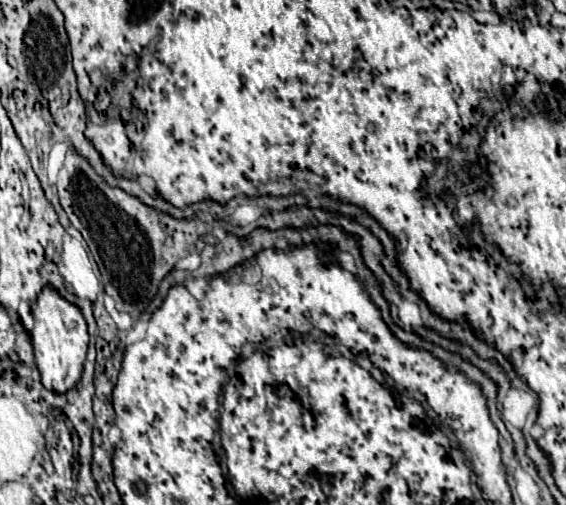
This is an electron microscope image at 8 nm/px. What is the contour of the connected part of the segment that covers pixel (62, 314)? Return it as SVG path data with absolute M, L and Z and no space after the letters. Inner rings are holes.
M43 287L33 309L33 317L35 327L31 331L31 343L35 349L35 363L41 373L41 381L47 389L63 393L75 387L75 383L81 379L83 373L83 363L89 345L85 317L77 305L61 297L53 287Z

